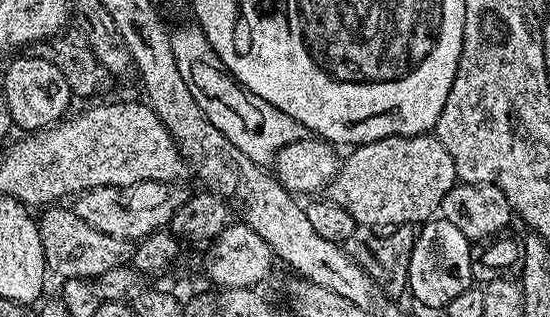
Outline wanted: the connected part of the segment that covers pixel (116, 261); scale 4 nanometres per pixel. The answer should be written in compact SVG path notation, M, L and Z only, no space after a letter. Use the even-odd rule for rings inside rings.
M63 206L44 207L43 217L40 215L37 220L48 273L55 275L56 272L60 281L69 278L94 281L105 274L105 270L117 270L130 265L132 241L113 238L113 234L101 234L101 230L93 230L93 226L89 226L89 222L82 220L70 207L59 207Z

